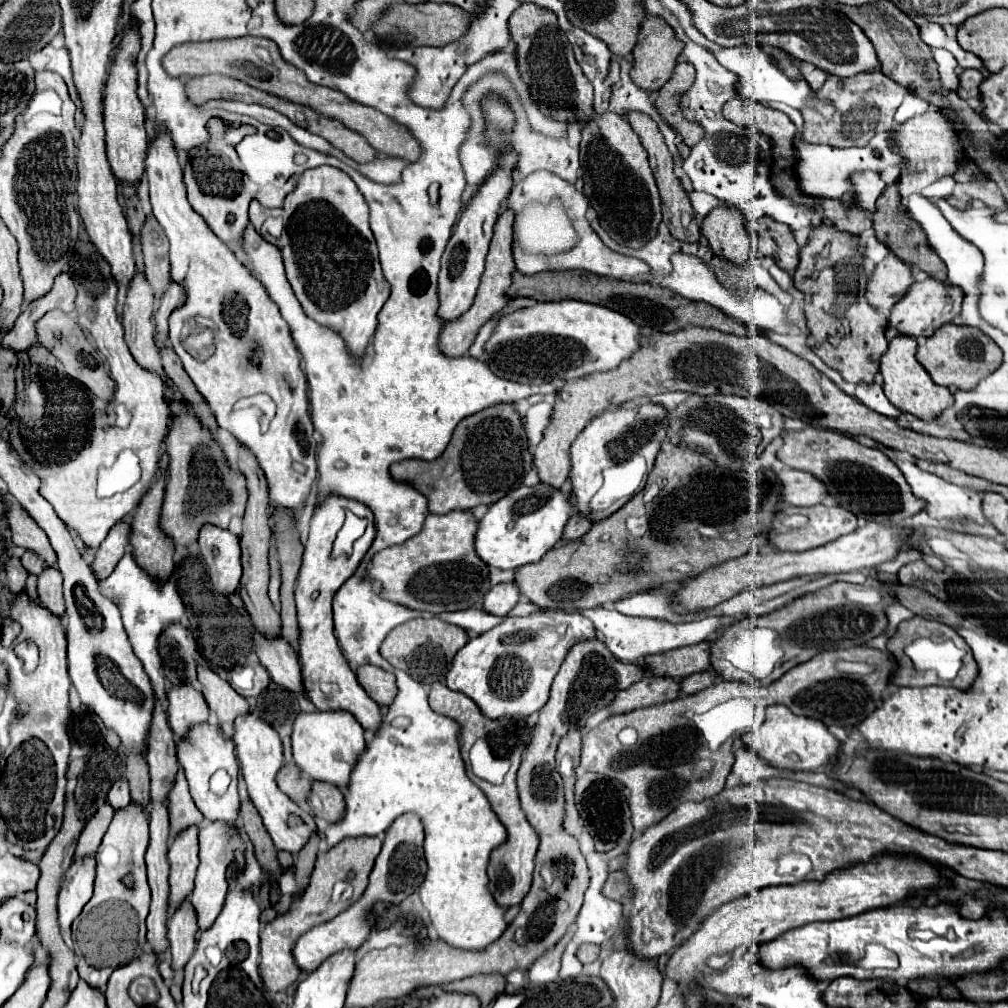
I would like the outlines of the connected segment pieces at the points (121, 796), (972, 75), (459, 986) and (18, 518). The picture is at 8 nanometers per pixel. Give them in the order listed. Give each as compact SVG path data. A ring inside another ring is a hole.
M119 779L111 785L109 789L109 803L113 805L113 809L123 809L127 807L131 801L131 795L129 795L129 785L125 779Z
M963 69L963 73L959 75L959 89L957 93L963 97L963 99L979 99L979 83L983 81L983 75L981 71L977 69Z
M499 973L491 975L475 975L475 977L465 977L461 981L455 981L447 985L449 991L461 991L461 993L475 993L481 999L481 1005L487 1007L497 995L505 993L505 977Z
M5 495L7 505L9 505L9 529L11 529L11 541L13 545L37 553L47 567L57 565L57 557L53 553L53 547L49 545L49 539L43 529L31 519L31 515L19 505L11 503L11 499Z

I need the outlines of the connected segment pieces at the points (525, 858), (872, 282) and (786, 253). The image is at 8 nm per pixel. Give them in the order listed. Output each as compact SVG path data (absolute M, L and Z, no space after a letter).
M501 819L505 829L507 829L507 839L505 843L501 843L497 849L493 849L491 857L489 857L489 865L487 865L487 873L489 873L489 891L493 893L493 897L497 899L497 903L505 909L521 905L523 897L529 893L531 887L531 873L533 873L533 859L535 859L535 851L539 845L539 837L535 833L535 829L529 825L529 821L505 821Z
M889 253L881 263L875 265L865 287L865 297L869 305L873 305L879 313L889 315L893 305L905 295L911 283L911 267Z
M761 217L759 221L753 221L753 225L747 225L747 229L761 255L773 257L775 263L787 273L793 273L797 269L799 247L787 225Z

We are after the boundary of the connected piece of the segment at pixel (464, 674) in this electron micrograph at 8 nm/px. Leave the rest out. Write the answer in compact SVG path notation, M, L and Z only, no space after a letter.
M545 609L545 611L535 611L527 617L507 617L501 625L471 639L455 655L453 665L447 673L447 687L451 691L465 693L469 699L473 699L481 709L481 713L489 719L501 719L501 717L525 719L537 713L547 703L553 677L557 675L565 655L577 641L585 639L595 639L595 627L587 617L583 617L577 611L565 613L559 609Z

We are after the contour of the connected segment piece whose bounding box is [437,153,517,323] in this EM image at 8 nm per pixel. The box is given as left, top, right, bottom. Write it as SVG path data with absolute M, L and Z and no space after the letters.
M505 153L505 157L499 157L497 169L493 171L493 175L489 175L489 179L479 187L475 197L469 201L469 205L465 207L465 211L461 215L461 221L455 227L453 237L447 243L447 249L441 257L441 273L439 273L439 287L437 287L437 295L439 295L437 315L443 323L457 321L473 305L473 297L479 287L489 241L493 237L493 225L497 221L497 211L501 209L501 205L505 203L505 199L511 191L511 181L513 181L511 171L515 167L515 161L517 161L517 157L513 157L513 153Z

